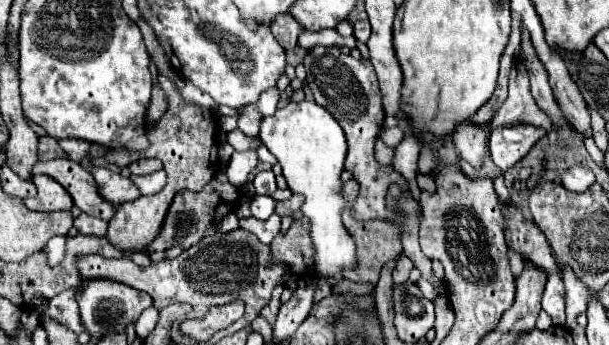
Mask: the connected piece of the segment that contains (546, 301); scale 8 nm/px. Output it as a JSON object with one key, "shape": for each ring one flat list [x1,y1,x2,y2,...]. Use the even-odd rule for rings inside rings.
{"shape":[[549,276,543,292,543,310,559,324,565,326,565,288,559,276]]}

